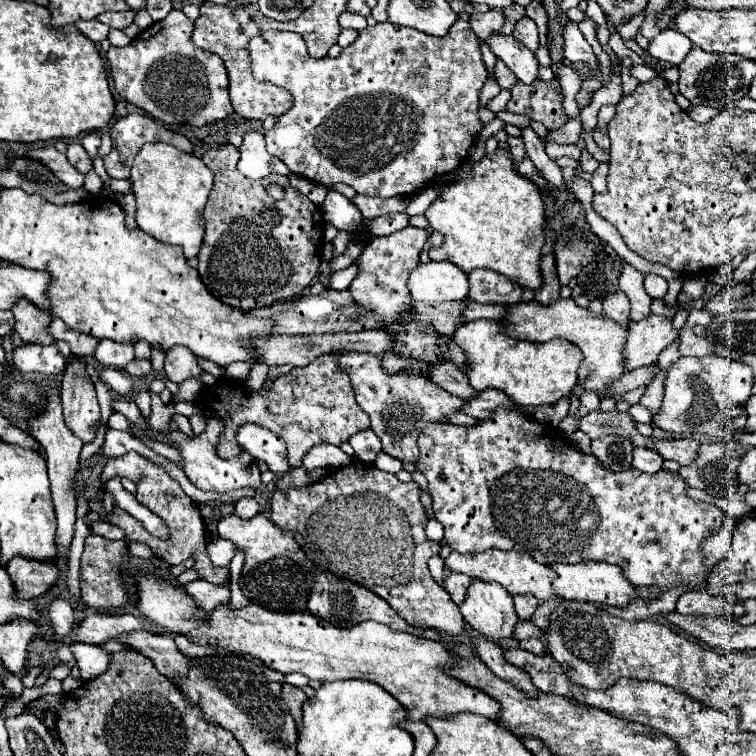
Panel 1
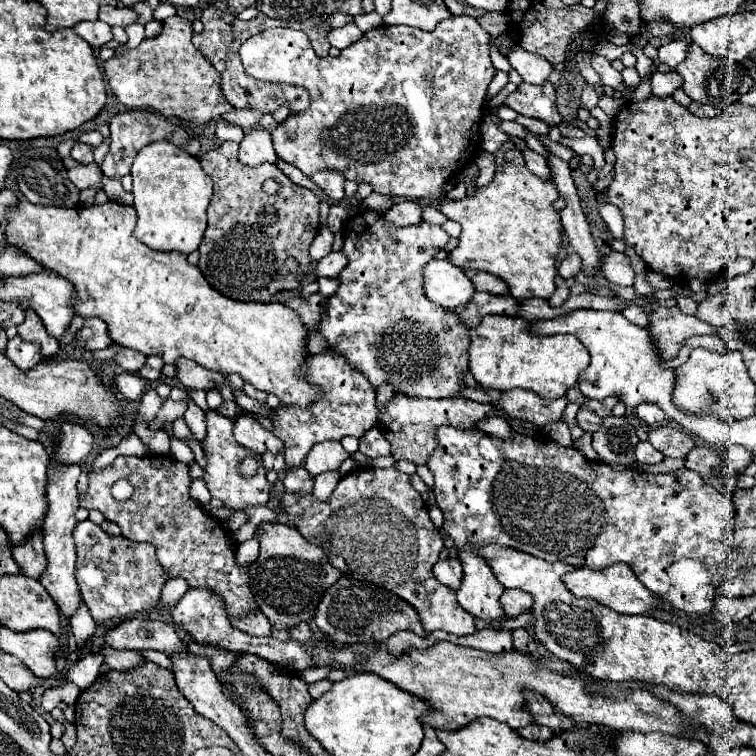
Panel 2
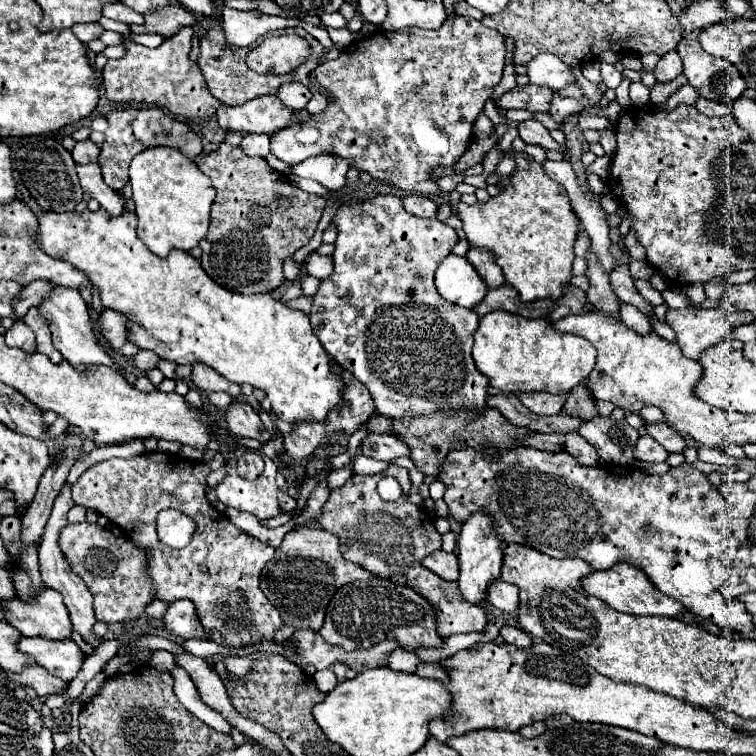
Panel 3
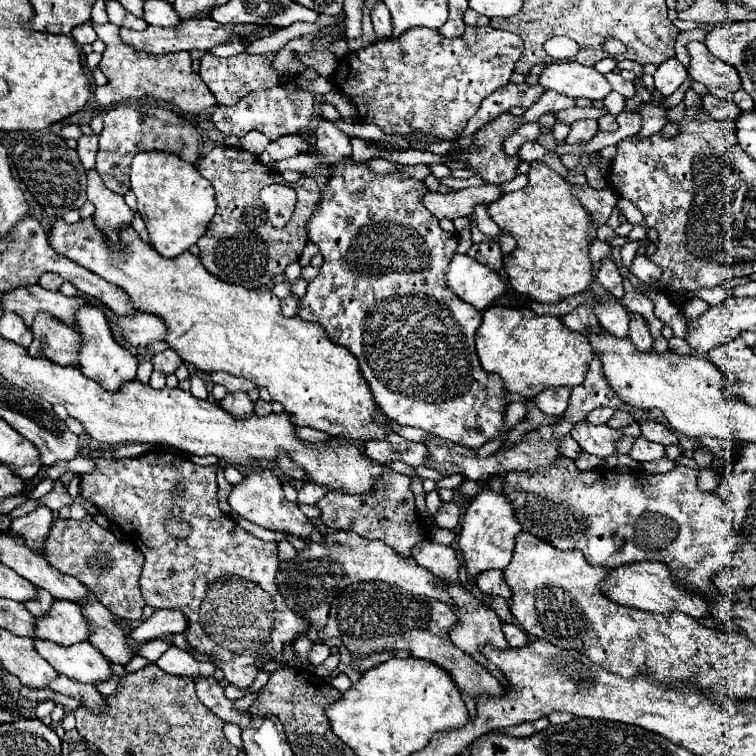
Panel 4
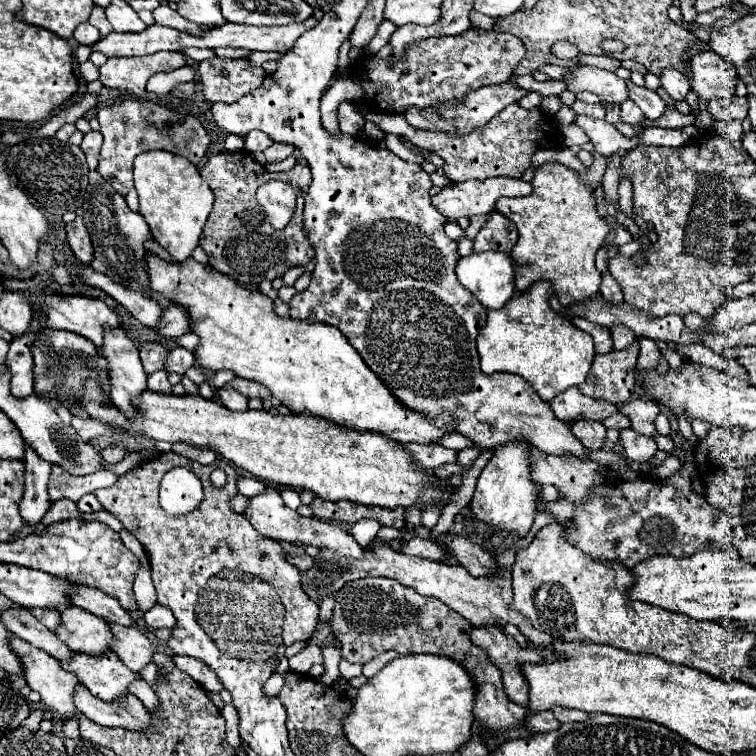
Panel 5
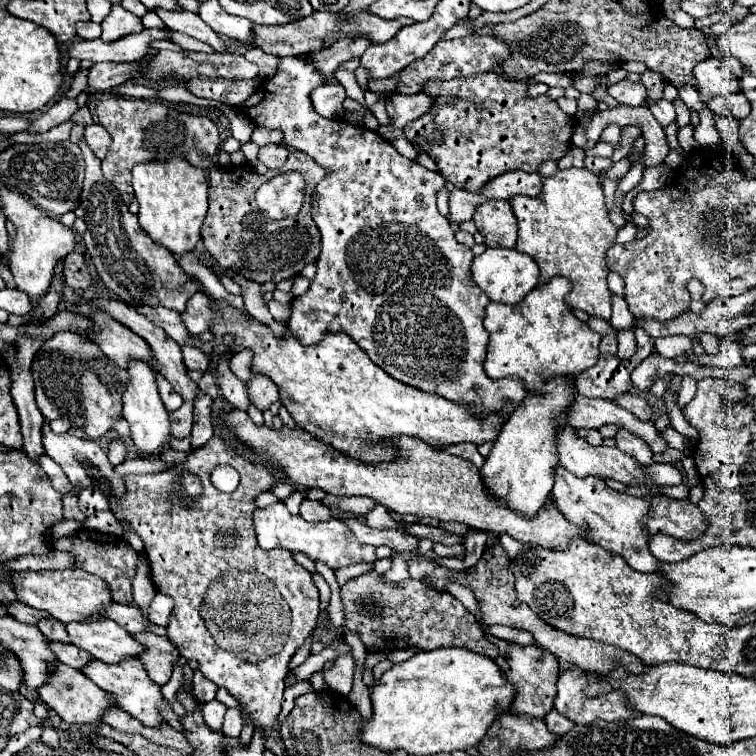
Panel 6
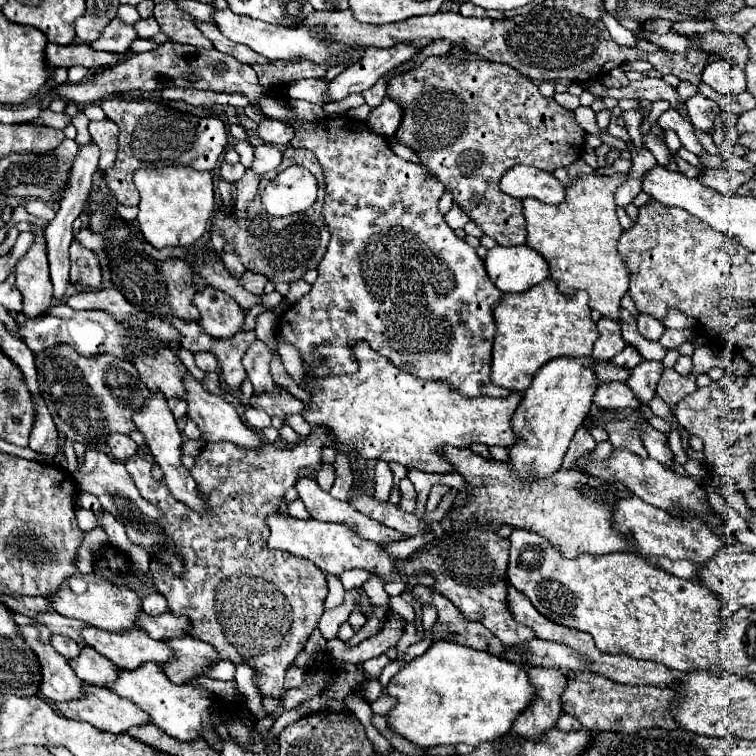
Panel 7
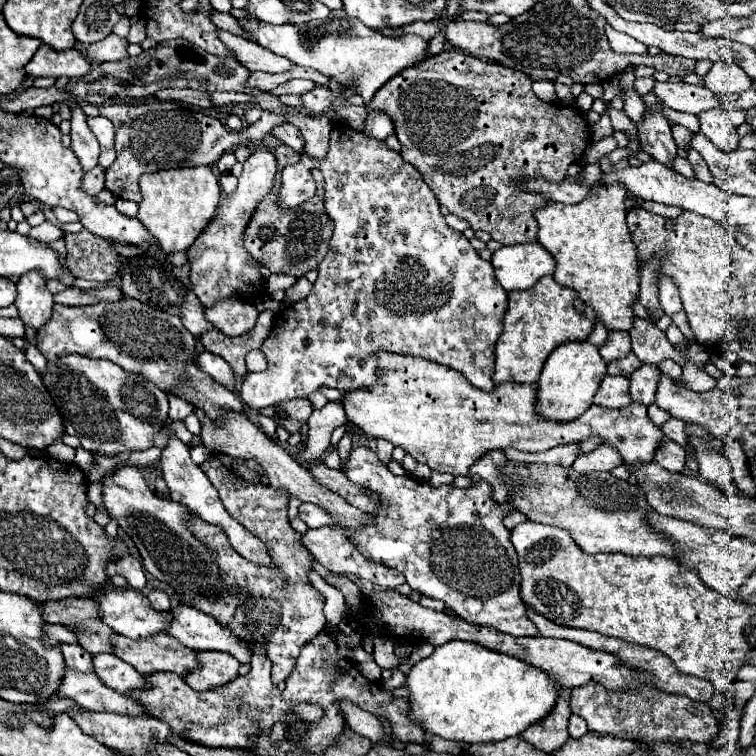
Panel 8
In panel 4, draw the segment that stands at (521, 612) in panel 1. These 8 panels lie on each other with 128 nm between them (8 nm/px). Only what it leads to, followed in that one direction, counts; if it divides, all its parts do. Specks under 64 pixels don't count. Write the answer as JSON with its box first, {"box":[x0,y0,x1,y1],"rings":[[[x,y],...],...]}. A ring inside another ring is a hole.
{"box":[476,570,512,600],"rings":[[[488,570],[488,572],[480,572],[476,578],[476,586],[480,592],[484,594],[494,594],[494,596],[502,596],[506,600],[510,600],[512,590],[508,588],[502,570]]]}

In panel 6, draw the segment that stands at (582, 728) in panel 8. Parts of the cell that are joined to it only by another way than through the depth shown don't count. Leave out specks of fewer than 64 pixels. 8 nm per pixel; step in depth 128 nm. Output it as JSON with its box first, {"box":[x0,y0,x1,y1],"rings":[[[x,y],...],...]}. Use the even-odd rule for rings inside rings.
{"box":[544,710,574,736],"rings":[[[552,710],[552,712],[544,718],[544,722],[546,722],[548,730],[552,730],[552,732],[554,732],[554,734],[558,734],[558,736],[568,734],[568,732],[572,730],[572,724],[574,724],[570,718],[562,718],[556,710]]]}

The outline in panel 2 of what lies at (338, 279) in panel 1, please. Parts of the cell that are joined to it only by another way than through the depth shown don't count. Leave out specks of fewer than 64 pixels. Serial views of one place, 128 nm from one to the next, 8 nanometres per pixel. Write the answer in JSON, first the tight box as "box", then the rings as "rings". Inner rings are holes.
{"box":[318,278,338,298],"rings":[[[318,278],[318,292],[328,298],[332,292],[336,292],[336,286],[338,286],[338,278]]]}

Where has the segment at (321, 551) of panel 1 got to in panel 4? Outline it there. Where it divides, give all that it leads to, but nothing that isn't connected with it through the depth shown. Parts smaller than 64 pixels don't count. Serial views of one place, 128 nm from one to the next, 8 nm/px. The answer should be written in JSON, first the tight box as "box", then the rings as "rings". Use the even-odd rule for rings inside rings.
{"box":[316,470,508,660],"rings":[[[392,470],[392,474],[384,474],[384,482],[380,482],[380,498],[352,498],[350,494],[326,494],[316,506],[322,512],[322,522],[334,530],[352,530],[356,534],[360,534],[362,538],[378,538],[382,542],[386,542],[388,546],[392,546],[398,554],[408,554],[416,542],[422,542],[426,538],[426,528],[416,512],[414,506],[414,494],[410,490],[410,476],[398,474]],[[452,584],[450,594],[458,604],[458,626],[450,630],[452,642],[470,654],[474,660],[480,654],[480,648],[492,646],[506,650],[508,642],[502,632],[502,620],[488,610],[474,594],[470,594],[462,584]]]}

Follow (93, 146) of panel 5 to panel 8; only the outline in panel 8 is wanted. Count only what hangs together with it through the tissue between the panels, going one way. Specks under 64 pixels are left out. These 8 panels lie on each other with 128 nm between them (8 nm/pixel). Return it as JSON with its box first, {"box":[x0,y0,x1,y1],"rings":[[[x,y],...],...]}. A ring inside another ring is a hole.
{"box":[88,116,116,168],"rings":[[[88,116],[88,126],[90,126],[90,130],[94,132],[94,136],[100,142],[100,162],[98,164],[102,168],[108,168],[116,158],[114,156],[116,154],[114,152],[114,126],[104,116],[96,116],[96,118]]]}

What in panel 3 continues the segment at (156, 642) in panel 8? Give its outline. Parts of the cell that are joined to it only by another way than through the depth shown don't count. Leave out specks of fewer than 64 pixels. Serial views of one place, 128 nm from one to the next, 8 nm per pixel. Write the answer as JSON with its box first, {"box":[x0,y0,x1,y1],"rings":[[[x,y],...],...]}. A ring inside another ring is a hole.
{"box":[4,588,72,640],"rings":[[[46,588],[36,602],[20,602],[12,598],[4,602],[8,606],[8,622],[22,632],[22,636],[44,636],[48,640],[66,640],[72,636],[72,622],[68,608],[60,594],[52,588]]]}

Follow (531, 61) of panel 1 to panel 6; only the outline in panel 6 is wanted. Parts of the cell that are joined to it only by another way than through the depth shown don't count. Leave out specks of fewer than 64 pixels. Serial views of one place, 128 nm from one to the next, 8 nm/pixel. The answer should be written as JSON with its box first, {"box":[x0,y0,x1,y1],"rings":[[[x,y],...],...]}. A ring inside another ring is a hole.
{"box":[608,80,648,106],"rings":[[[622,80],[618,84],[612,84],[608,86],[608,94],[618,100],[620,104],[628,104],[628,106],[640,106],[646,96],[648,96],[648,90],[642,82],[630,82],[630,80]]]}

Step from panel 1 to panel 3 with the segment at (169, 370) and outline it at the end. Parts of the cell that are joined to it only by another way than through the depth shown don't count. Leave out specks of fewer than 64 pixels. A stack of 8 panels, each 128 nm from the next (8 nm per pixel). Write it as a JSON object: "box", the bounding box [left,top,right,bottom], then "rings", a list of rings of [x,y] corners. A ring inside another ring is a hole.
{"box":[190,364,240,398],"rings":[[[194,364],[194,372],[190,376],[190,380],[194,382],[194,386],[202,392],[214,392],[214,390],[222,390],[228,392],[232,398],[240,396],[240,386],[232,384],[230,380],[226,380],[222,374],[218,374],[216,370],[210,370],[210,366],[204,364]]]}

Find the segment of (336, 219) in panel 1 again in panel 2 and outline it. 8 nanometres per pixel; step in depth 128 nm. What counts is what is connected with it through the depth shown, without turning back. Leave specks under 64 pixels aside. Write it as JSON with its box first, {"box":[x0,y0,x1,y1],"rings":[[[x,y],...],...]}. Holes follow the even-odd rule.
{"box":[310,170,344,202],"rings":[[[318,170],[310,176],[310,180],[320,186],[330,198],[340,202],[344,198],[344,174],[340,170]]]}

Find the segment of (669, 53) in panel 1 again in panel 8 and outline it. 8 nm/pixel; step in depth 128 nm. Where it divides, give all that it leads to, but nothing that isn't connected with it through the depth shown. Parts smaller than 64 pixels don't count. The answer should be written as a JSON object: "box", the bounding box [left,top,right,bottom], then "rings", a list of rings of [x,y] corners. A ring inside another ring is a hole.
{"box":[698,108,738,150],"rings":[[[712,108],[704,114],[698,114],[700,118],[700,132],[718,148],[718,150],[736,150],[738,148],[738,134],[736,128],[730,126],[726,112],[722,108]]]}

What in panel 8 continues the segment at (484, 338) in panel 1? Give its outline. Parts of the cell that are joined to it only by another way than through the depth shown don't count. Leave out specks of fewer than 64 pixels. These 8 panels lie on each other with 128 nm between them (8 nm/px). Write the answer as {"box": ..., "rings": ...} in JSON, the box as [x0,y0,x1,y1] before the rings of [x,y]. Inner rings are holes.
{"box":[494,276,594,384],"rings":[[[544,276],[530,290],[508,292],[508,310],[504,314],[504,330],[496,342],[496,370],[494,384],[502,382],[526,382],[534,384],[540,378],[542,366],[550,352],[566,340],[586,340],[594,326],[594,316],[590,312],[578,314],[574,310],[574,300],[578,292],[560,286],[552,276]]]}

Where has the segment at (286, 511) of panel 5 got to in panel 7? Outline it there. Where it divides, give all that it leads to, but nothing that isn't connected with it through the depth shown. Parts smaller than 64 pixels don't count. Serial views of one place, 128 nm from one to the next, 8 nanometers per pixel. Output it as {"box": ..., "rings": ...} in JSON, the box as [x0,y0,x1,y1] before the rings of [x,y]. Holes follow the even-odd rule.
{"box":[268,514,394,582],"rings":[[[282,514],[268,518],[268,526],[270,526],[270,538],[268,538],[270,548],[278,548],[278,550],[290,552],[300,558],[308,558],[310,562],[314,562],[320,570],[324,570],[328,574],[340,576],[346,570],[362,568],[362,570],[370,572],[372,576],[382,578],[384,582],[388,582],[394,574],[394,560],[388,554],[380,554],[380,550],[374,542],[366,542],[366,540],[358,538],[346,526],[320,522],[320,520],[296,520],[296,518],[282,516]]]}

